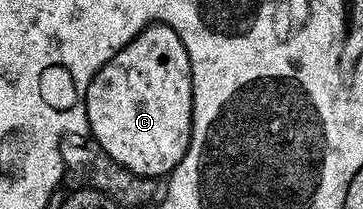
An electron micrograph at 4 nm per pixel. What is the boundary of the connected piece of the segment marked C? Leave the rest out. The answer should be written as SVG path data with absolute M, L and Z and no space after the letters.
M152 23L150 27L146 27L143 31L132 34L130 41L95 74L87 90L86 101L87 125L90 138L94 142L99 143L101 149L105 149L105 153L109 153L109 157L113 157L113 161L125 165L125 169L133 169L133 173L138 175L149 175L152 177L170 176L172 169L181 161L181 157L185 157L185 153L189 149L189 141L191 140L191 114L193 113L191 62L189 61L189 53L185 53L185 45L181 45L181 37L177 37L177 33L173 29L166 27L164 23Z

